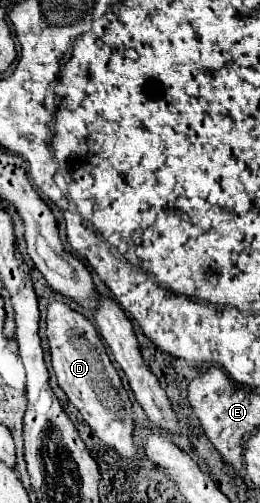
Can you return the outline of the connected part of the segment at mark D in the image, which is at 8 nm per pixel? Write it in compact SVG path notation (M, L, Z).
M52 302L46 308L46 338L52 354L52 368L58 378L58 386L64 390L68 400L80 410L84 422L96 432L96 436L120 452L122 458L134 460L136 446L132 440L134 414L132 402L122 386L118 372L114 370L106 346L98 336L94 324L74 312L64 302Z

